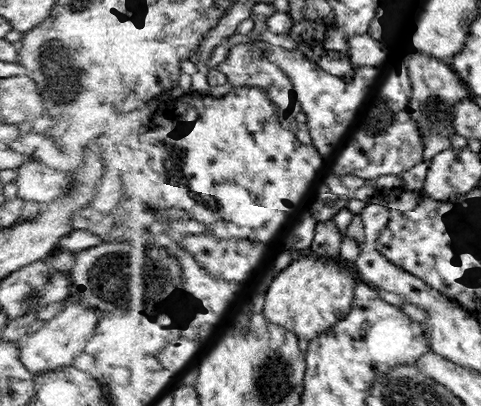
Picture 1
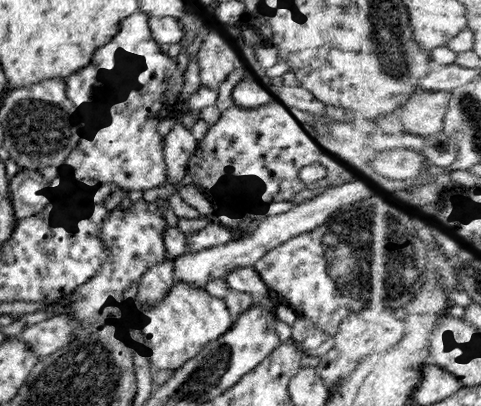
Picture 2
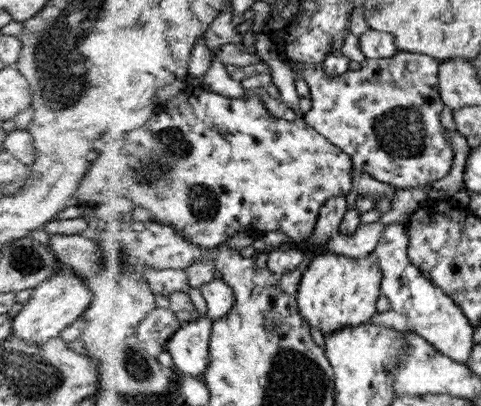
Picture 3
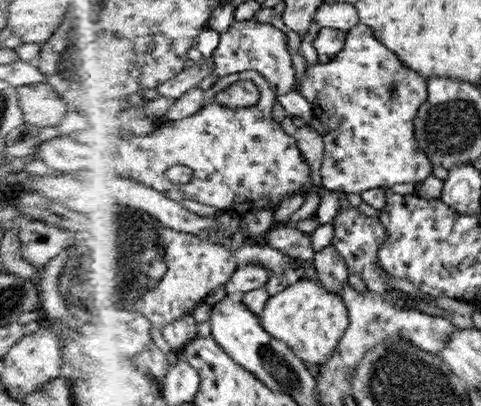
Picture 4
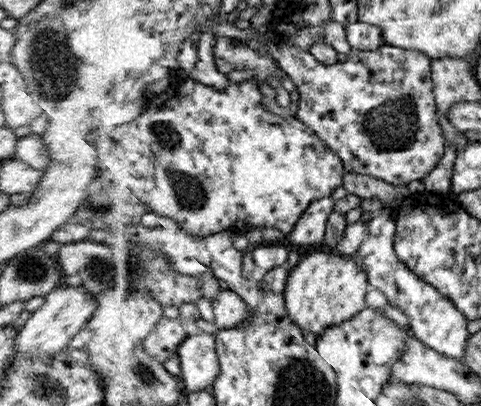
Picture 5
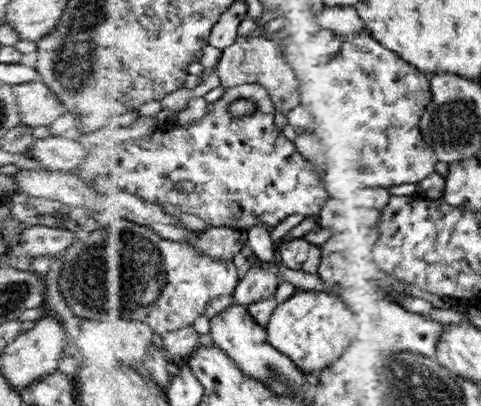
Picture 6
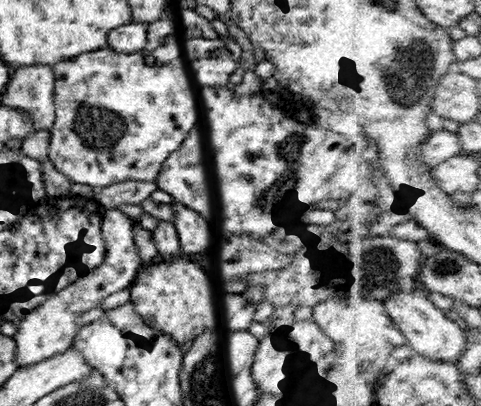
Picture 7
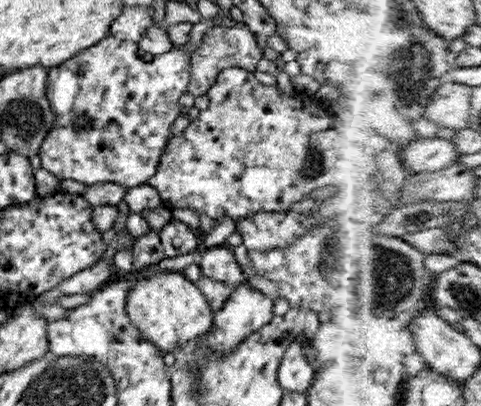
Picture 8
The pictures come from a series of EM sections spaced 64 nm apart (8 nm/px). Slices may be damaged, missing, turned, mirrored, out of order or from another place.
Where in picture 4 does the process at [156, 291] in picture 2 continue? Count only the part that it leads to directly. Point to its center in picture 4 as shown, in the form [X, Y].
[332, 269]

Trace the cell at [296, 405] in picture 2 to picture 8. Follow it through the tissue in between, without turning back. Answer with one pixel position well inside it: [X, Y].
[293, 373]

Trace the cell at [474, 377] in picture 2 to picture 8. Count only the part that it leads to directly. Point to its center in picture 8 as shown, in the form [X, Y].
[444, 351]

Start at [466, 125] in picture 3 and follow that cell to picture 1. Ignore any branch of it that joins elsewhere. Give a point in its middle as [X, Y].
[472, 122]

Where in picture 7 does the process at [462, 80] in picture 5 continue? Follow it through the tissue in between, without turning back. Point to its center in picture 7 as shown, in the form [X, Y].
[29, 89]

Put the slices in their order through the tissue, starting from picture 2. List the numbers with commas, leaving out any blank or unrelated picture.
2, 4, 6, 8, 1, 7, 5, 3

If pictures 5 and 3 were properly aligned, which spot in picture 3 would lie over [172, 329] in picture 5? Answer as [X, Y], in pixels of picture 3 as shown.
[164, 322]

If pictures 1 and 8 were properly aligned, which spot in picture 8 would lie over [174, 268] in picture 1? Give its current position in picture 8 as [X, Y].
[337, 246]

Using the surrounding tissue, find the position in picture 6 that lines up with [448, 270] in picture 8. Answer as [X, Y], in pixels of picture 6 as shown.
[32, 267]

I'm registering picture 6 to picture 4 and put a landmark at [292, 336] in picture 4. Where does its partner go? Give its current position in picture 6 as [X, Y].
[293, 349]

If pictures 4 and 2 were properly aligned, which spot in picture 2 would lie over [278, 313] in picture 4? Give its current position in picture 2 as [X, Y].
[209, 312]

